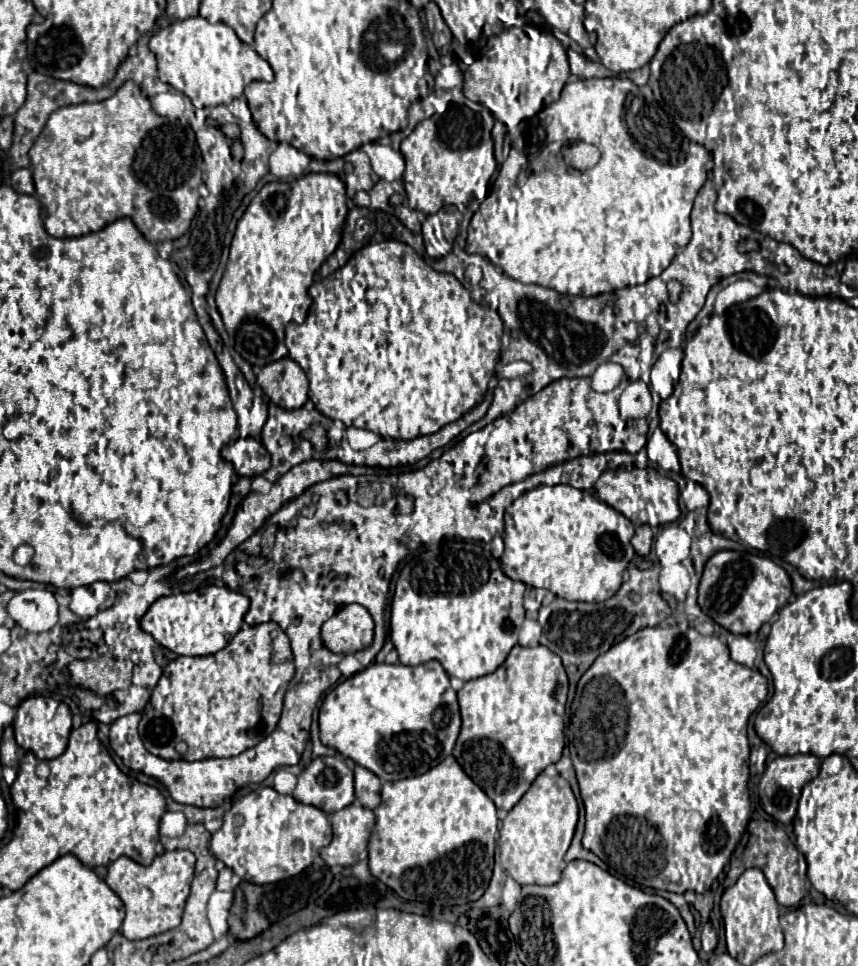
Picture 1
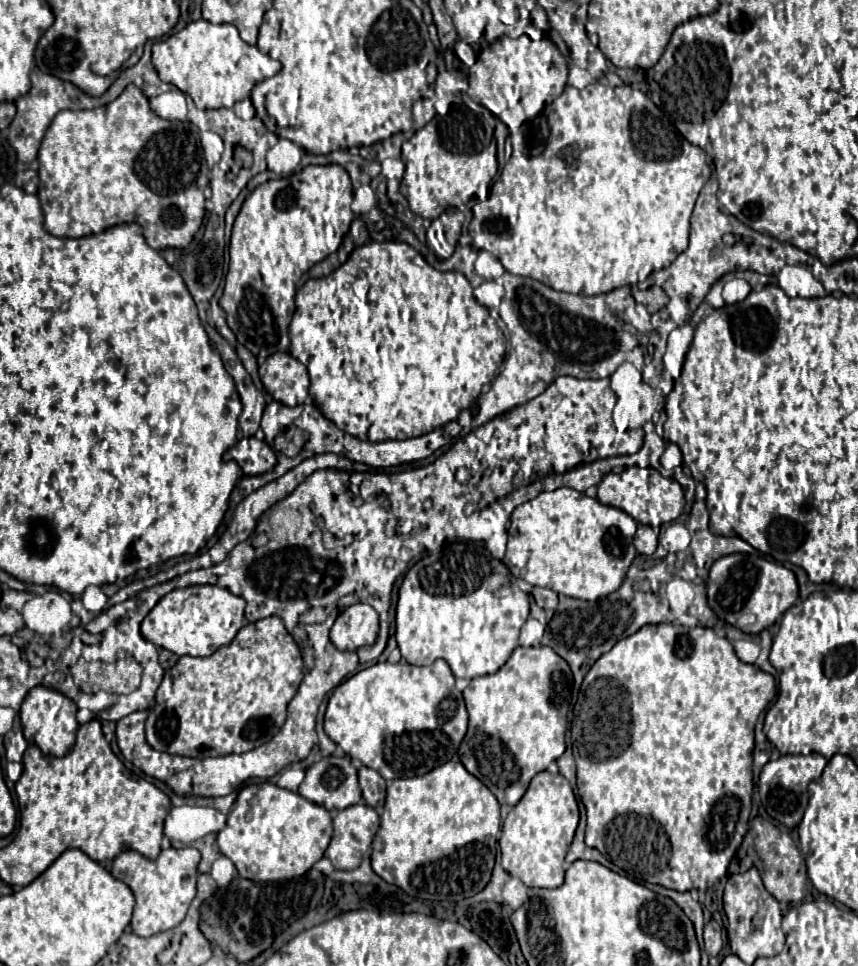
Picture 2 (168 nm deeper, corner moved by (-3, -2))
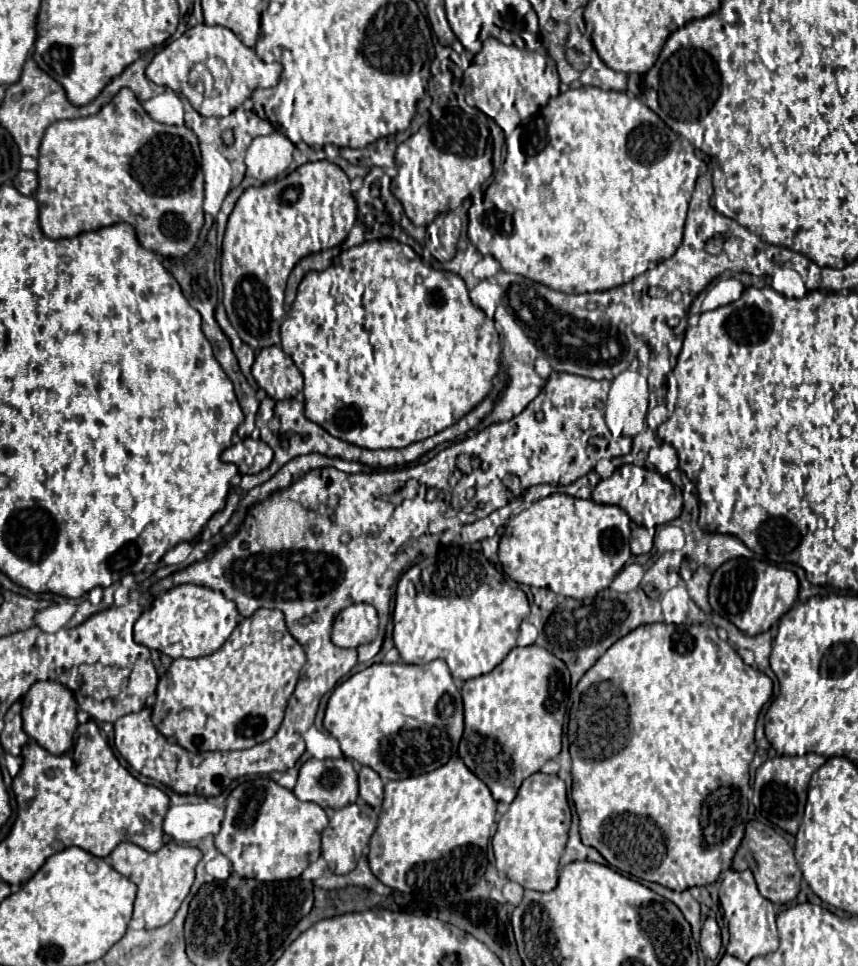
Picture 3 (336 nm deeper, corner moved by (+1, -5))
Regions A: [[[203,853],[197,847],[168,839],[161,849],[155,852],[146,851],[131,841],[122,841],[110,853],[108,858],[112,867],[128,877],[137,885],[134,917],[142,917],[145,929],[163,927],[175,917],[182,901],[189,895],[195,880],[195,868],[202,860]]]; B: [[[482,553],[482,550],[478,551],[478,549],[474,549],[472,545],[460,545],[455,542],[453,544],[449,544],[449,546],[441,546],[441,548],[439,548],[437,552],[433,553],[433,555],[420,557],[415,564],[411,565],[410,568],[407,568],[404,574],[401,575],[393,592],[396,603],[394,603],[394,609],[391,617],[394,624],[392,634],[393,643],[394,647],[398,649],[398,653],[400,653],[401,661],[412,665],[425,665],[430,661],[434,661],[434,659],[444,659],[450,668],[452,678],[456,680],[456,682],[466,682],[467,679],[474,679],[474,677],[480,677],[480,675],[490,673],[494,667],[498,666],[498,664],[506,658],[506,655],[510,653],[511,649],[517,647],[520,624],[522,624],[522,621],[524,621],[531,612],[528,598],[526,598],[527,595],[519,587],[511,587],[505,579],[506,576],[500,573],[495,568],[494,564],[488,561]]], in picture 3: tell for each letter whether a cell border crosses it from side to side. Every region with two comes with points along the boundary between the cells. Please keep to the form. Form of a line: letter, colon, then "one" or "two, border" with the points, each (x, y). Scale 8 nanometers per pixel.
A: one
B: one

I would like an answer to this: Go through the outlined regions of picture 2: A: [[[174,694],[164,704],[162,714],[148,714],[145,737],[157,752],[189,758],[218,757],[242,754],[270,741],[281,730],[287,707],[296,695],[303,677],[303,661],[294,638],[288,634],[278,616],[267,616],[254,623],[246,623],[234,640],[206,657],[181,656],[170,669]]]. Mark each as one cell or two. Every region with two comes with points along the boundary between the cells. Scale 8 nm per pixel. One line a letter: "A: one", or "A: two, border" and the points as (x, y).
A: one

